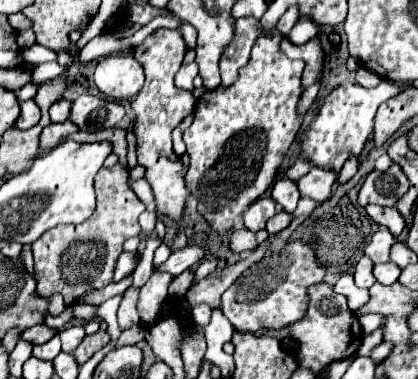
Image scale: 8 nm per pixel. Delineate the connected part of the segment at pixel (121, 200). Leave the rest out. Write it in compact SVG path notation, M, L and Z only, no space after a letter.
M121 165L99 169L95 177L97 209L93 211L93 215L79 225L59 225L55 229L49 229L31 245L35 259L37 293L41 297L61 293L65 297L65 303L71 305L79 295L85 293L85 289L101 289L111 283L115 263L123 251L123 243L129 237L139 235L141 227L137 219L145 211L145 205L129 189L127 175L127 169L123 169Z

